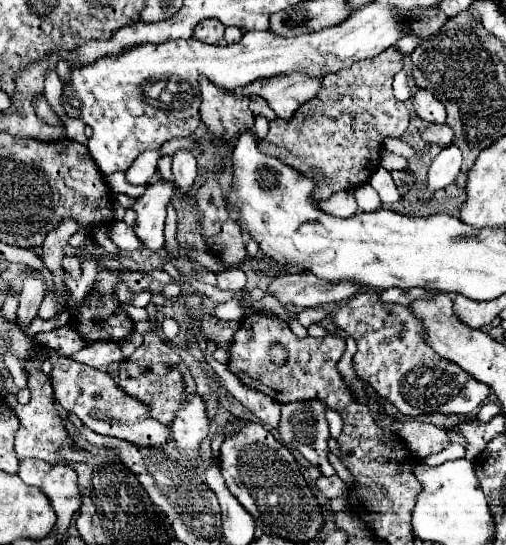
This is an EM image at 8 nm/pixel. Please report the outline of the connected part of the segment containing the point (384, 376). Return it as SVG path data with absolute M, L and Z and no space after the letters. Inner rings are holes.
M377 291L357 293L339 305L333 315L333 323L349 333L357 343L357 353L353 357L353 369L361 379L365 379L379 397L389 399L403 415L417 417L423 413L461 413L471 415L485 397L489 387L459 365L437 355L429 345L421 341L421 329L417 329L417 319L403 305L381 303ZM475 391L481 395L475 397ZM449 393L459 393L451 397Z

